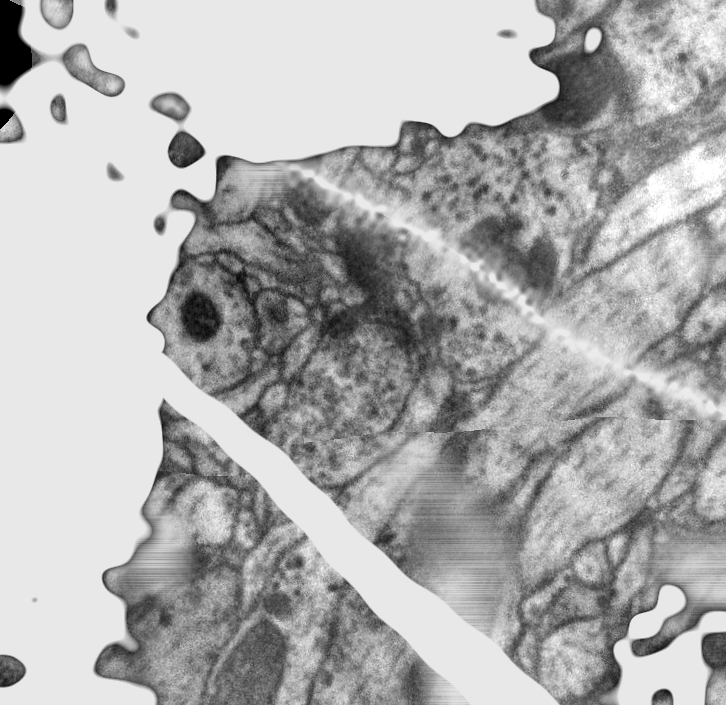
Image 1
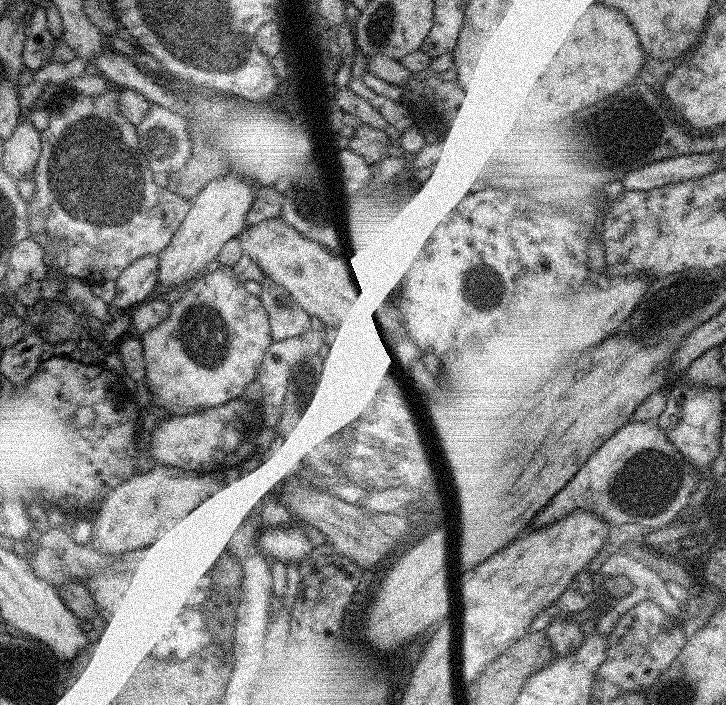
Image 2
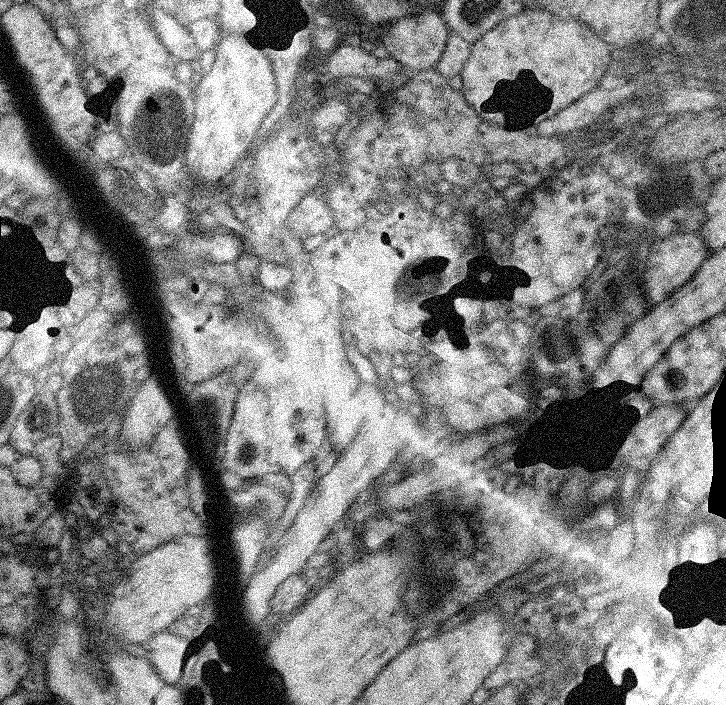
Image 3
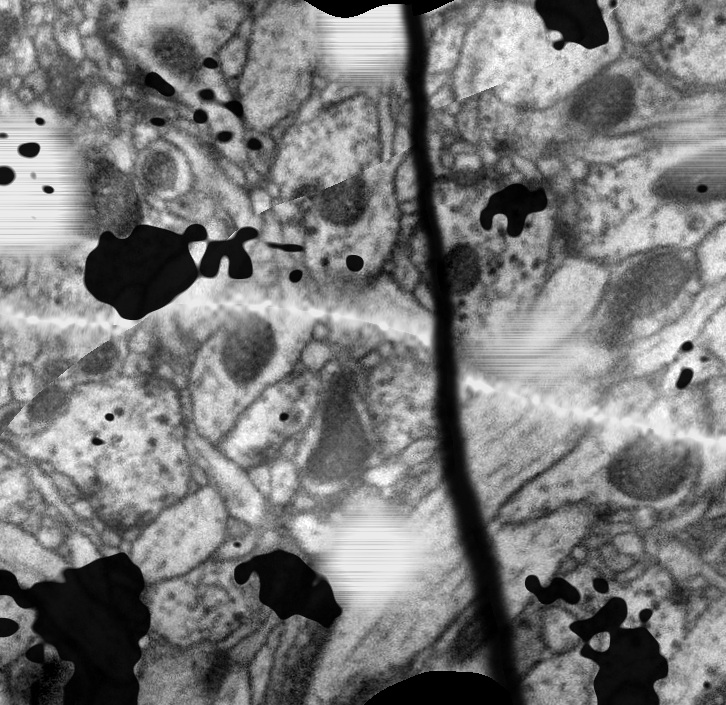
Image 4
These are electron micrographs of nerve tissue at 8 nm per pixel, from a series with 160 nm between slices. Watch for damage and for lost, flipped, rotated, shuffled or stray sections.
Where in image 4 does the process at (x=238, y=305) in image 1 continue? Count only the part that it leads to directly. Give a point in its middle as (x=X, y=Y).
(x=259, y=346)

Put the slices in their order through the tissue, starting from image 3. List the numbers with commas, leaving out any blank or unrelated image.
3, 4, 2, 1

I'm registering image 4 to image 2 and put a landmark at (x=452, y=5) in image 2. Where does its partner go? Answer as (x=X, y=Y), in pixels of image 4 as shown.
(x=448, y=28)

